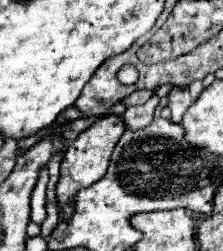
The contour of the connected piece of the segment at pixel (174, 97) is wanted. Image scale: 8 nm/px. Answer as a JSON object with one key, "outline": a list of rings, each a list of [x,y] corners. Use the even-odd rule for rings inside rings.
{"outline":[[[176,87],[172,93],[170,93],[170,103],[168,107],[172,109],[172,121],[174,123],[180,123],[182,121],[182,115],[186,113],[186,109],[194,103],[194,99],[190,97],[188,89],[186,87]]]}

